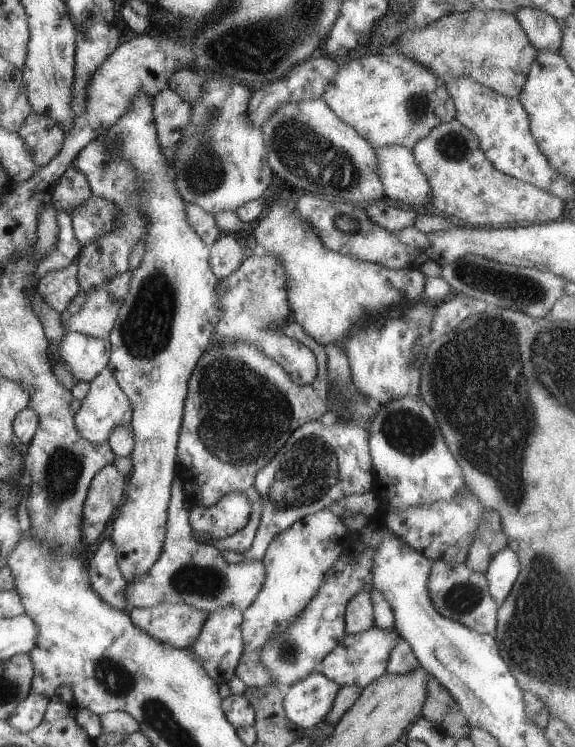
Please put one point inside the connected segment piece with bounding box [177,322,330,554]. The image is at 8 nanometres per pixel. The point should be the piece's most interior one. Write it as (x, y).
(241, 407)

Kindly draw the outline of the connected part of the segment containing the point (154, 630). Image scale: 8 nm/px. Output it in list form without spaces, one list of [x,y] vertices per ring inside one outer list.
[[[160,602],[128,612],[134,626],[148,636],[176,649],[189,649],[198,638],[208,613],[182,603]]]

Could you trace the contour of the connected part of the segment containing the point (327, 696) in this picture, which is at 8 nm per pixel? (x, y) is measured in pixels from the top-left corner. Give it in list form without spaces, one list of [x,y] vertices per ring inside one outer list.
[[[319,671],[292,684],[284,690],[287,718],[300,730],[321,724],[330,714],[340,688]]]

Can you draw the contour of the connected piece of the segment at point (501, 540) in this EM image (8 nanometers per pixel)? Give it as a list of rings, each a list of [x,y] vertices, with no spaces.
[[[485,508],[478,526],[474,528],[465,564],[470,570],[485,574],[492,558],[507,547],[509,542],[502,531],[500,514],[492,508]]]

